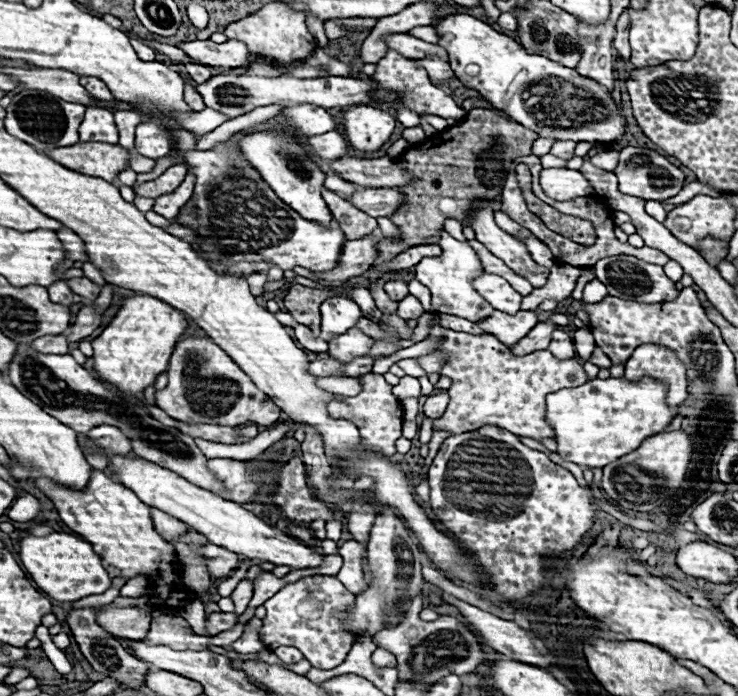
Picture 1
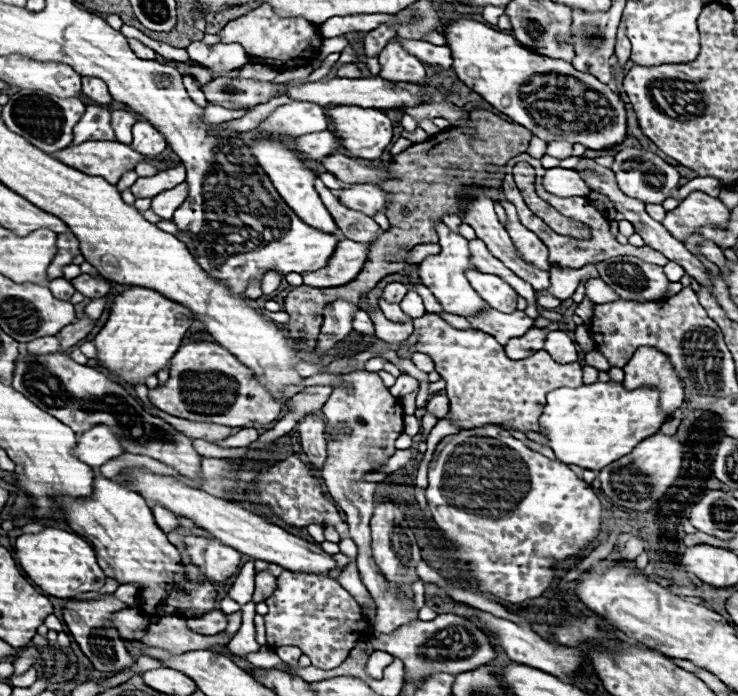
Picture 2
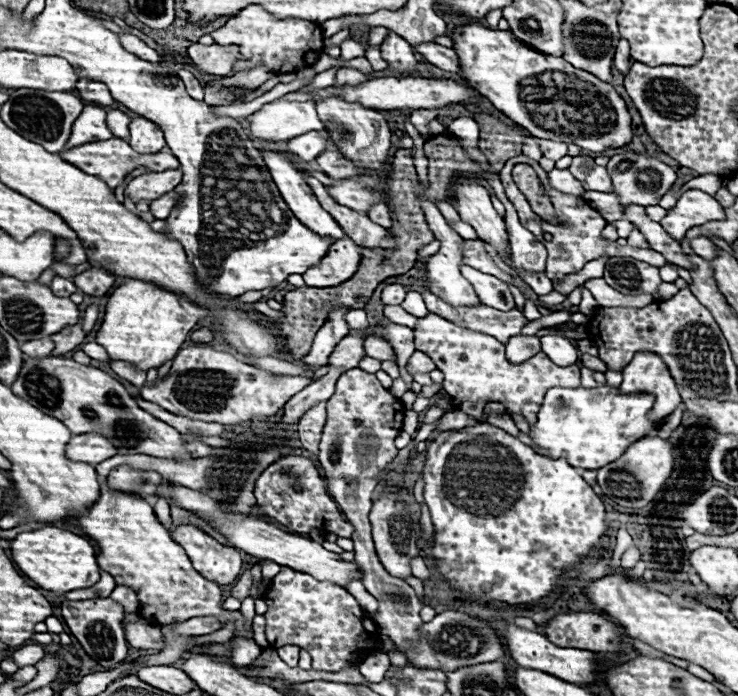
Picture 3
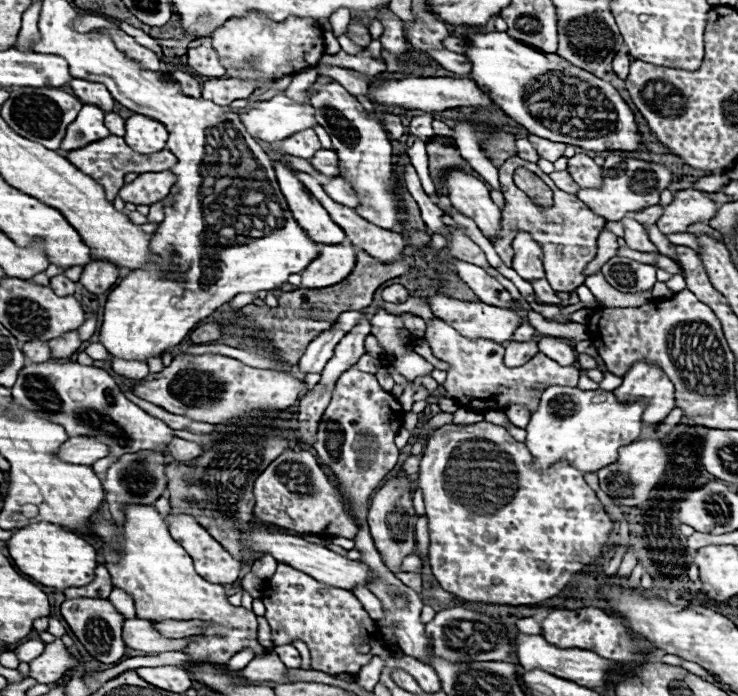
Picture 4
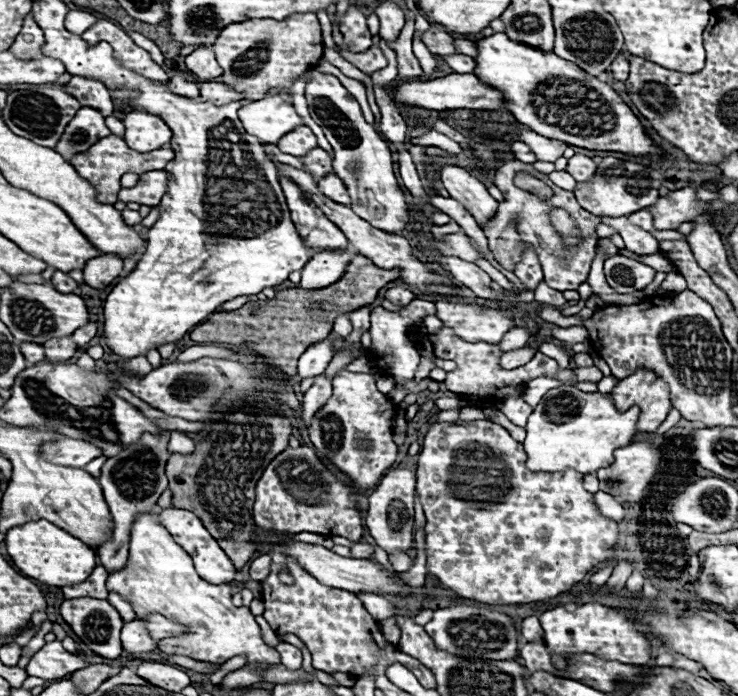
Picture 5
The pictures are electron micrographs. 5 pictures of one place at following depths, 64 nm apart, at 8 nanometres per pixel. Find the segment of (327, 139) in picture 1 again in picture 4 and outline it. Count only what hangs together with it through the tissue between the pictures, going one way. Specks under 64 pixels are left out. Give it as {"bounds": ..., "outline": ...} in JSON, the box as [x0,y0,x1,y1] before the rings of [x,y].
{"bounds":[282,128,320,158],"outline":[[[312,128],[308,130],[300,130],[292,136],[288,136],[284,142],[282,142],[282,152],[284,154],[290,154],[290,156],[298,156],[298,158],[312,158],[312,154],[316,150],[320,150],[320,140],[316,136],[316,132]]]}

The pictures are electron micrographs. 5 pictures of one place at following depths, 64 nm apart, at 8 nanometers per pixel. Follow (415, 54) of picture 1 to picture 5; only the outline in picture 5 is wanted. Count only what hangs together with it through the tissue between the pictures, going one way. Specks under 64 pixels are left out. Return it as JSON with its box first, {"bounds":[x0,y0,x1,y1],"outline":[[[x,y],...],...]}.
{"bounds":[444,54,476,74],"outline":[[[452,54],[452,56],[444,56],[444,60],[454,68],[454,72],[458,74],[474,74],[476,70],[476,60],[464,54]]]}

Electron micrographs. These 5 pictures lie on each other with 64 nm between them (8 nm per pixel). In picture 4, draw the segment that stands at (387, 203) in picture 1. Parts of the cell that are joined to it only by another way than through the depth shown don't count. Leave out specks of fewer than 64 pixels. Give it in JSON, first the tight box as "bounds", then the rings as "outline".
{"bounds":[322,178,360,208],"outline":[[[330,178],[330,182],[322,184],[324,186],[324,192],[334,200],[334,202],[340,202],[344,206],[350,206],[350,208],[356,208],[360,202],[358,202],[358,196],[354,192],[354,188],[344,180],[344,178]]]}

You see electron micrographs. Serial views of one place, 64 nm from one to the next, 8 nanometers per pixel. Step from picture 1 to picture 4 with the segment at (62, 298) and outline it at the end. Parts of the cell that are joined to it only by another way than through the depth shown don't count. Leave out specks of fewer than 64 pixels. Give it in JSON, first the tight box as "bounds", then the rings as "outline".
{"bounds":[50,274,76,296],"outline":[[[58,274],[58,276],[54,276],[52,280],[50,280],[50,288],[56,292],[56,294],[60,294],[60,296],[70,296],[70,294],[74,294],[76,292],[76,282],[72,282],[70,278],[66,278],[64,274]]]}

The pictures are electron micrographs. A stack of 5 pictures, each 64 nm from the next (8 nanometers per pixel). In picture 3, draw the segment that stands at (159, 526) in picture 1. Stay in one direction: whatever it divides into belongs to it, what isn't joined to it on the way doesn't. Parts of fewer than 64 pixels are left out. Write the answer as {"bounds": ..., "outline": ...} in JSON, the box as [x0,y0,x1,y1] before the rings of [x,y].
{"bounds":[154,498,172,528],"outline":[[[158,498],[158,500],[154,502],[154,512],[156,512],[156,516],[160,518],[160,522],[162,522],[166,528],[170,528],[170,526],[172,526],[170,506],[168,506],[168,500],[166,500],[166,498]]]}

